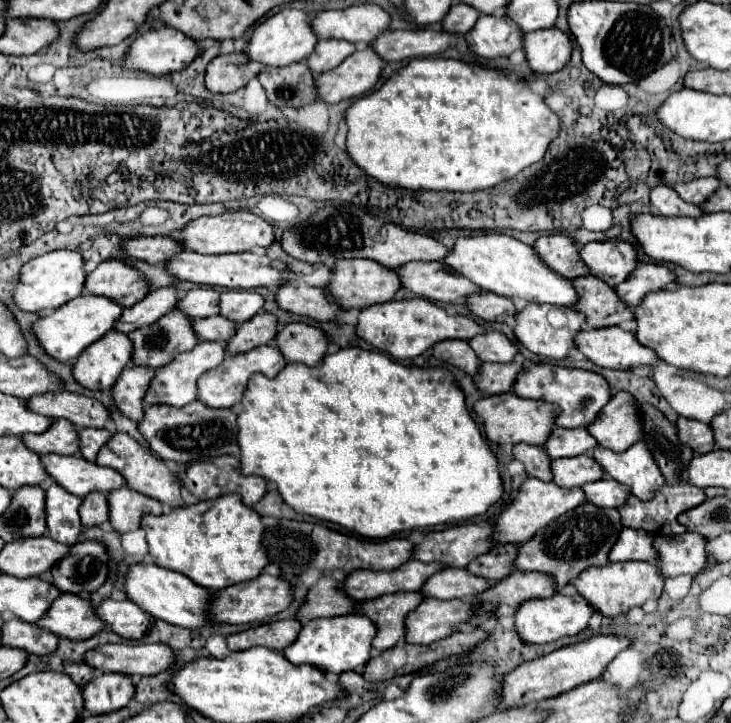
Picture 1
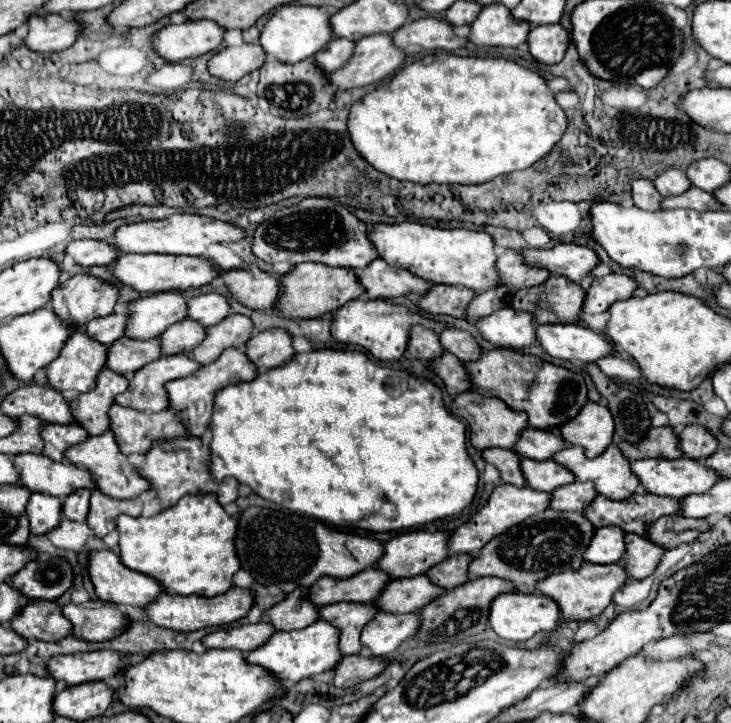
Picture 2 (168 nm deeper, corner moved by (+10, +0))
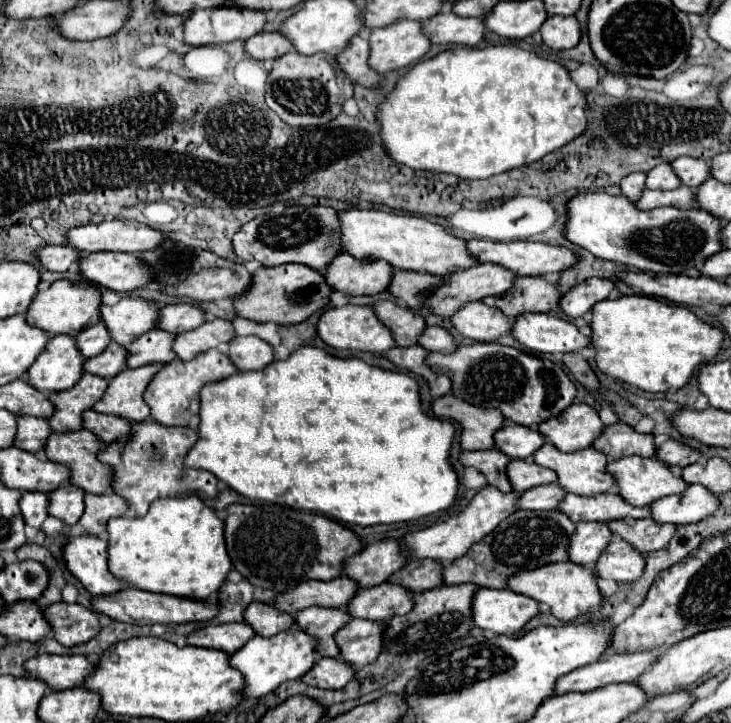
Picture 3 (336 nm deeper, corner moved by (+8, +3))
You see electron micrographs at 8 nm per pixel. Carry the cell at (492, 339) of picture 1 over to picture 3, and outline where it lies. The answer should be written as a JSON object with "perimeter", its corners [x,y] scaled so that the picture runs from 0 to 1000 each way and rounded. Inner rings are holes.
{"perimeter":[[[584,451],[579,456],[579,465],[573,465],[573,479],[579,479],[587,487],[606,487],[606,490],[617,490],[625,479],[625,473],[620,470],[620,465],[601,451]]]}

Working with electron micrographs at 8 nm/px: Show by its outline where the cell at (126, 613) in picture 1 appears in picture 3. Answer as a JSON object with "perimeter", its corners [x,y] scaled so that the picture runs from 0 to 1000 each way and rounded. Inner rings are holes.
{"perimeter":[[[75,833],[67,835],[59,846],[73,871],[73,882],[78,882],[78,888],[86,893],[114,891],[133,880],[133,846],[122,841]]]}

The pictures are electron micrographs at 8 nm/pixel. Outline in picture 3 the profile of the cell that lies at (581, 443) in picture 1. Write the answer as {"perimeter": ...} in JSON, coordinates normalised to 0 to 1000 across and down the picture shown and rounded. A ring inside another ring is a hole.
{"perimeter":[[[691,586],[677,598],[677,620],[683,620],[696,633],[721,636],[743,617],[743,603],[729,592],[713,592],[707,586]]]}

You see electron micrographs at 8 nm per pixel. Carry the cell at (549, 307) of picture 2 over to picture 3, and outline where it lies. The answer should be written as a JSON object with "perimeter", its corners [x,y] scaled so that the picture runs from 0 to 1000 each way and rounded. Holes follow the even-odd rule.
{"perimeter":[[[707,382],[691,407],[661,412],[661,418],[683,426],[691,437],[705,440],[715,432],[751,432],[765,420],[765,412],[767,404],[759,393],[735,382]]]}

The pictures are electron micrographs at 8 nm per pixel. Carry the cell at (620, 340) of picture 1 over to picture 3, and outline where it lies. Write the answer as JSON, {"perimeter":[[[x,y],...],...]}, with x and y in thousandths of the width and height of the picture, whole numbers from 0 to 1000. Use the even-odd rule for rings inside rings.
{"perimeter":[[[721,432],[707,437],[699,462],[718,481],[737,490],[773,490],[808,476],[808,470],[798,465],[787,448],[756,434]]]}

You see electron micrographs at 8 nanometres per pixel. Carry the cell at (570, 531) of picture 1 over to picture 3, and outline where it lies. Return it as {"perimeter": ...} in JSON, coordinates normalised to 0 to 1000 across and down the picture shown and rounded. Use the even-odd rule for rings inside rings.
{"perimeter":[[[707,705],[702,708],[694,719],[688,719],[674,739],[666,739],[655,752],[650,752],[650,758],[644,758],[644,763],[639,763],[636,769],[631,769],[628,775],[606,783],[606,808],[617,811],[617,808],[650,808],[650,811],[661,811],[661,813],[694,813],[694,799],[710,788],[729,788],[737,786],[743,780],[754,780],[754,777],[776,777],[776,747],[784,739],[787,725],[765,705]]]}

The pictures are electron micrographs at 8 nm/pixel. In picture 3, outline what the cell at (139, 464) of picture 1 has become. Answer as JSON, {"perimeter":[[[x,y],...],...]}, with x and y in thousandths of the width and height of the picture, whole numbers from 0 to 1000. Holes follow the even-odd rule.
{"perimeter":[[[108,595],[108,598],[92,598],[92,600],[70,600],[64,606],[62,614],[62,631],[73,639],[83,639],[97,650],[97,661],[94,667],[105,675],[111,675],[114,680],[122,683],[144,683],[152,678],[152,667],[155,667],[155,653],[149,645],[135,642],[133,636],[133,625],[141,620],[144,614],[135,611],[122,595]]]}

